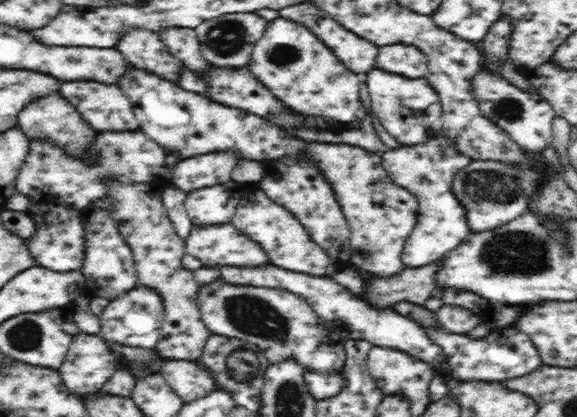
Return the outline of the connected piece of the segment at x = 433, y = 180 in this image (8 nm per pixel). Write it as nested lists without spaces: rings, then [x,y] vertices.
[[[442,133],[424,144],[404,145],[380,155],[381,165],[390,180],[418,199],[417,221],[402,252],[404,265],[407,268],[421,268],[441,260],[444,255],[463,244],[472,231],[468,227],[466,208],[452,191],[452,180],[462,168],[470,164],[470,157],[460,153],[454,143]]]

